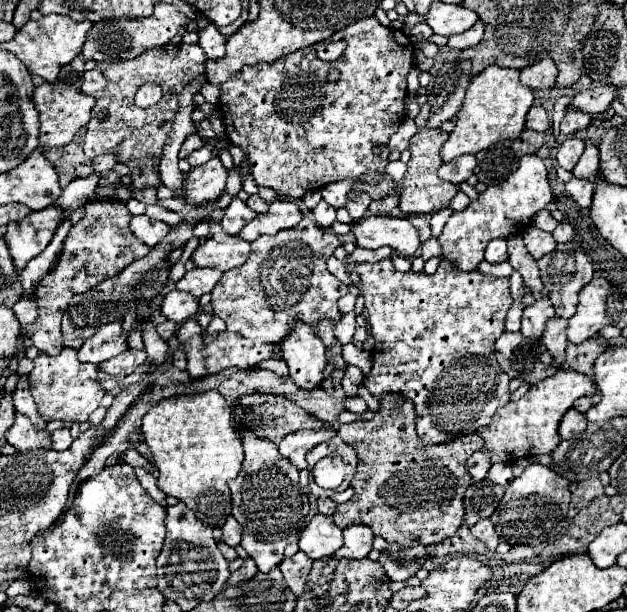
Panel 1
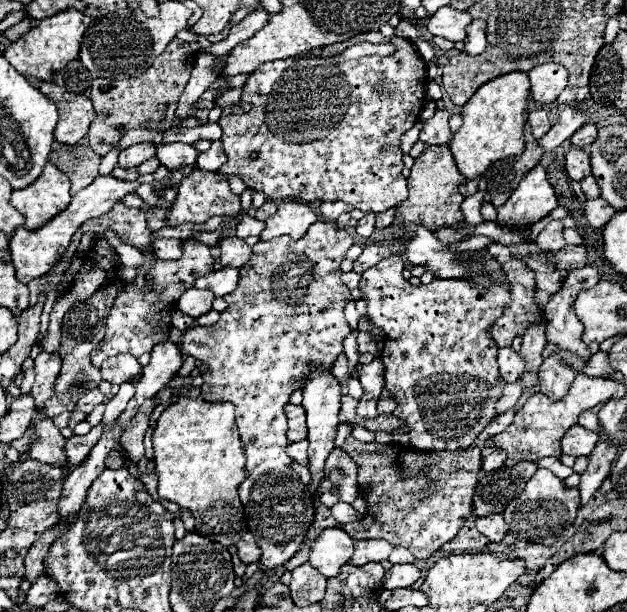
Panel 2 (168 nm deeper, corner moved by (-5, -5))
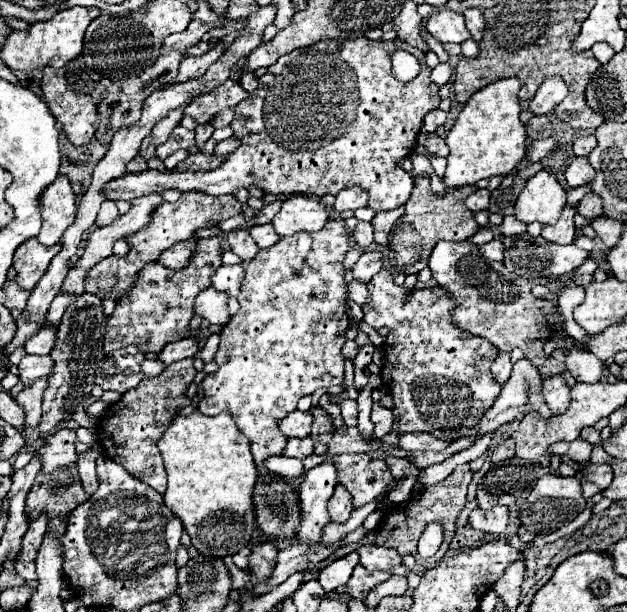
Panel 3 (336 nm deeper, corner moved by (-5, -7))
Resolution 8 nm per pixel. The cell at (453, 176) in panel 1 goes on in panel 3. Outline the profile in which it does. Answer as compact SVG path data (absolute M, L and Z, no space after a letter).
M476 190L472 196L466 198L466 206L472 212L480 212L480 210L488 210L490 204L490 192L488 190Z

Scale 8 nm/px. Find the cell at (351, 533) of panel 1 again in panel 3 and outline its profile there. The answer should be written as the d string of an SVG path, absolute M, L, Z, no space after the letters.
M360 546L358 554L360 554L360 564L370 572L372 570L392 572L396 566L402 564L402 556L396 554L396 550L384 546Z

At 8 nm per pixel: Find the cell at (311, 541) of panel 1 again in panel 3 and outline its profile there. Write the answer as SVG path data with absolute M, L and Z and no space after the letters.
M352 552L352 554L344 556L344 558L334 560L334 562L328 564L326 568L322 568L318 582L322 584L324 592L330 594L330 592L334 592L338 586L344 586L344 584L350 580L352 570L356 568L356 564L358 564L358 552Z

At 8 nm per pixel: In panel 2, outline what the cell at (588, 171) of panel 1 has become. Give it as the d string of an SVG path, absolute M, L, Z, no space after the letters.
M590 174L590 176L586 176L582 182L582 190L584 190L584 194L586 194L586 198L598 198L600 196L600 190L598 190L598 184L596 184L596 178Z

